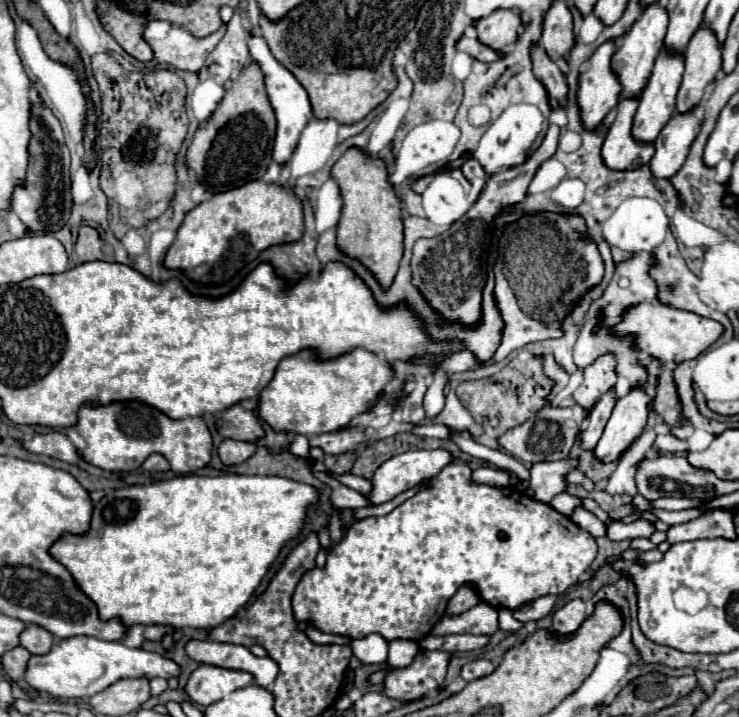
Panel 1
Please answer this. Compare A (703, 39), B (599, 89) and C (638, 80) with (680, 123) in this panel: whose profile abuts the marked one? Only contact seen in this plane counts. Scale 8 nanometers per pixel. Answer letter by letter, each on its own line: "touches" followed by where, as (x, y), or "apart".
A: touches (684, 113)
B: apart
C: apart

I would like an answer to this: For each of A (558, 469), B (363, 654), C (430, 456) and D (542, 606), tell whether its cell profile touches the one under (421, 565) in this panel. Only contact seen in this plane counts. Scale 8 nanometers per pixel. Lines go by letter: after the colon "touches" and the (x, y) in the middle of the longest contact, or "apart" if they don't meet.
A: touches (537, 499)
B: touches (376, 634)
C: touches (439, 470)
D: touches (537, 598)

